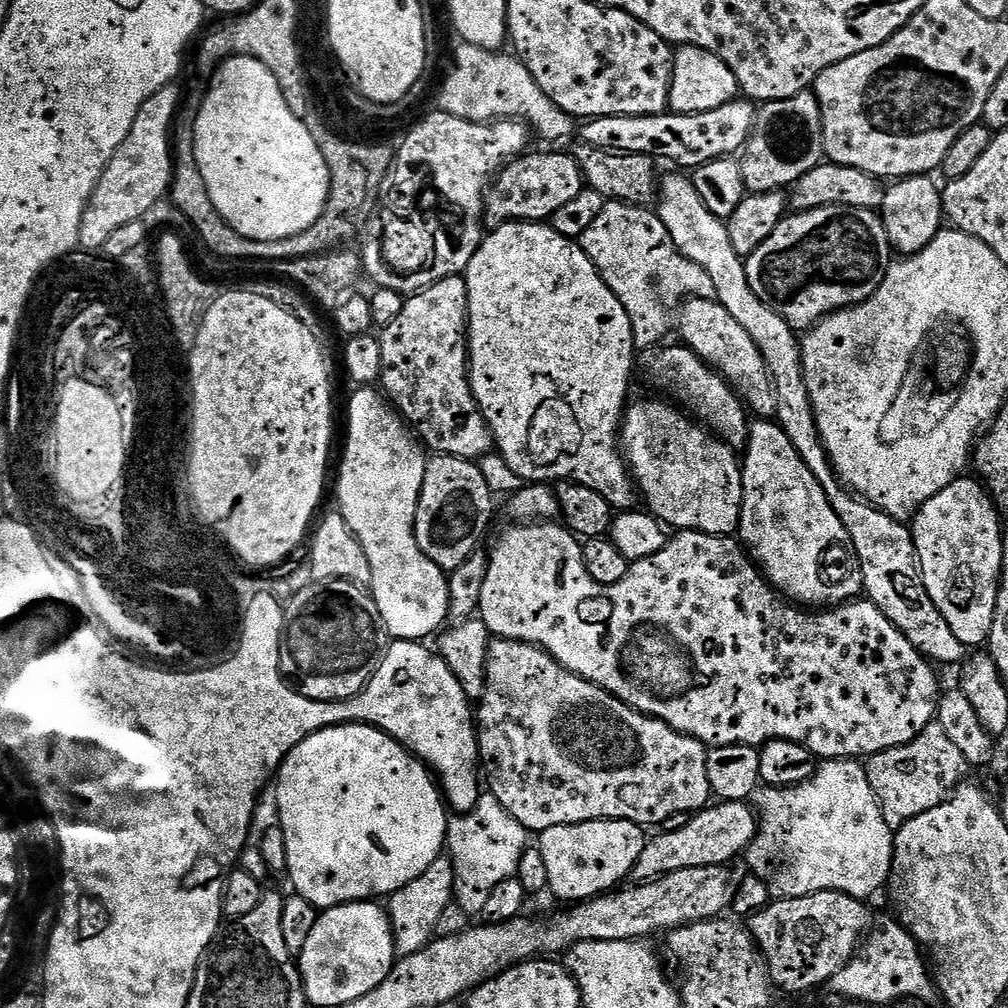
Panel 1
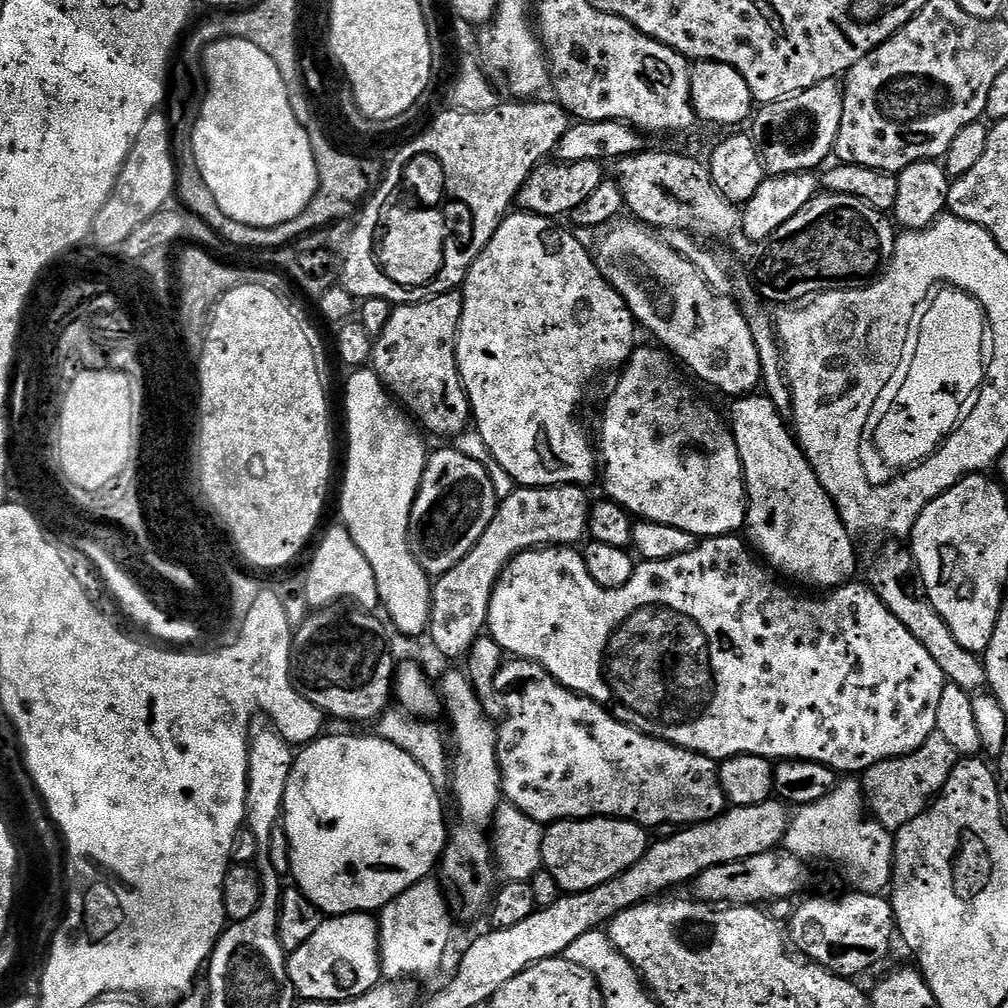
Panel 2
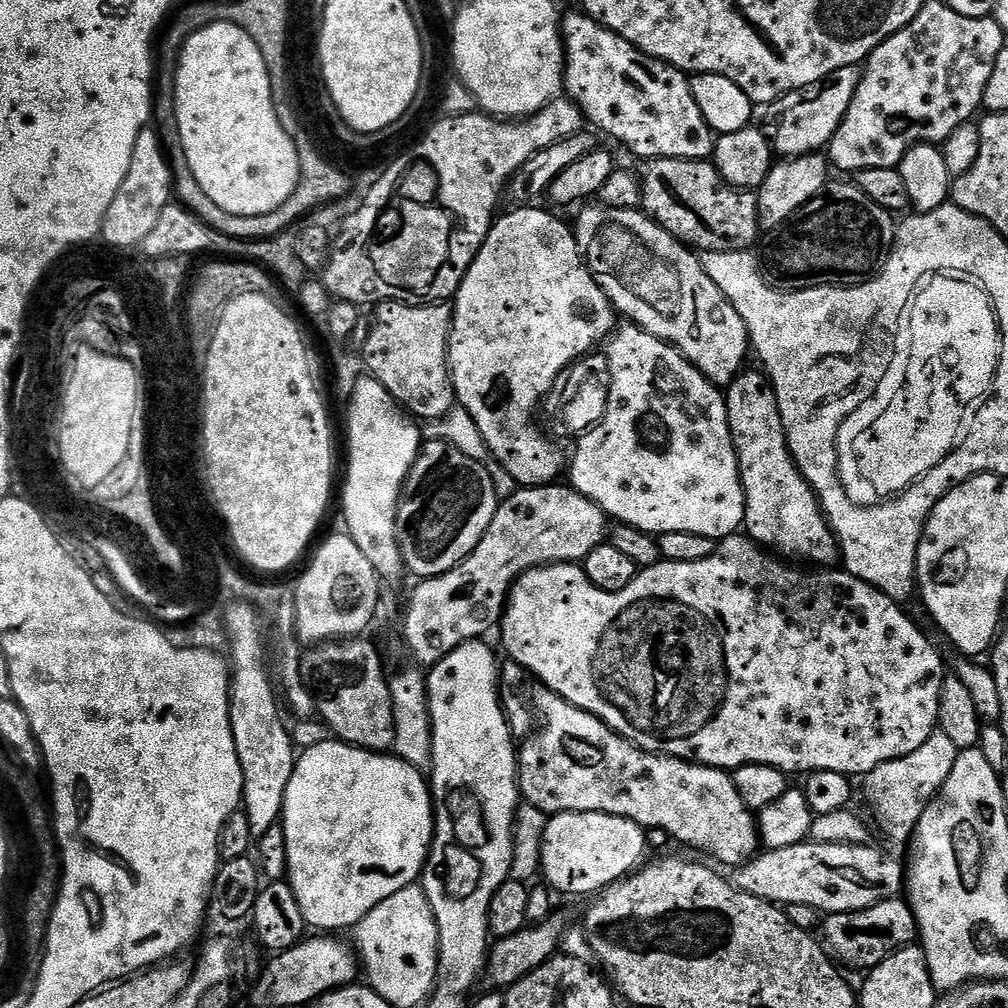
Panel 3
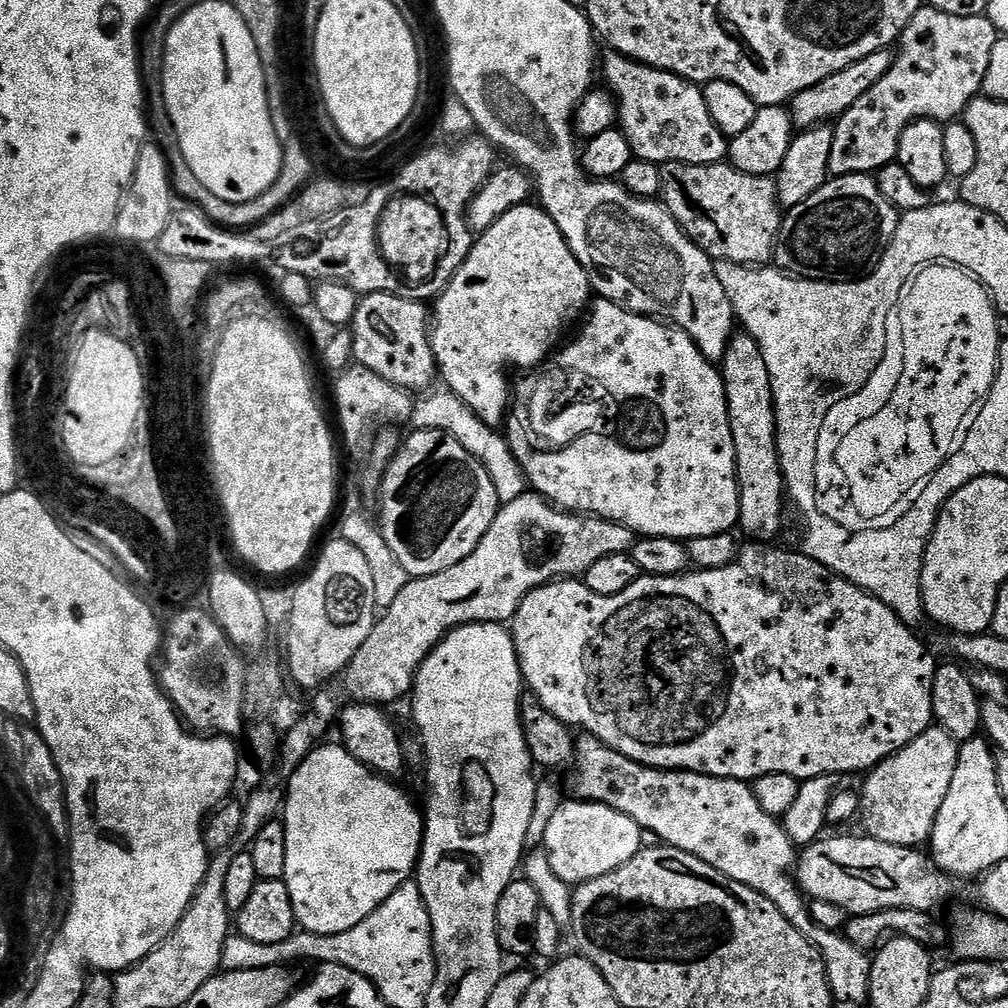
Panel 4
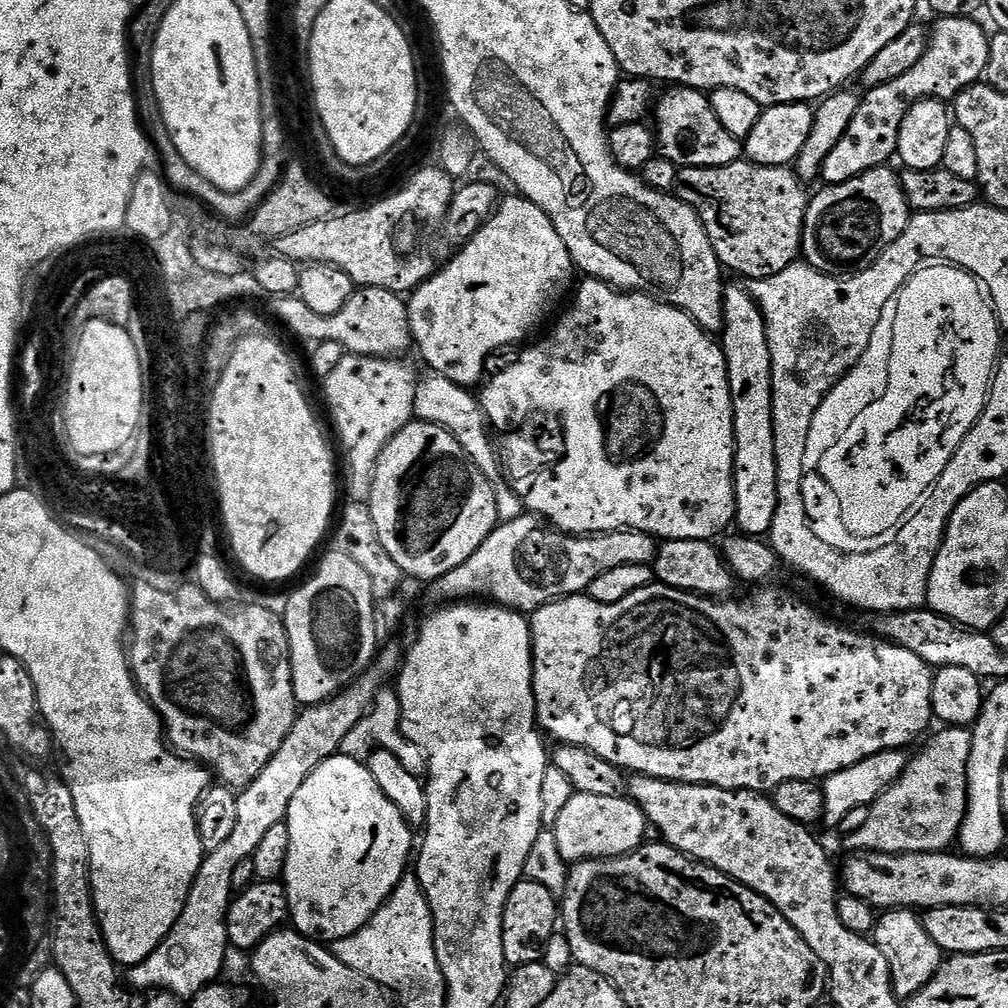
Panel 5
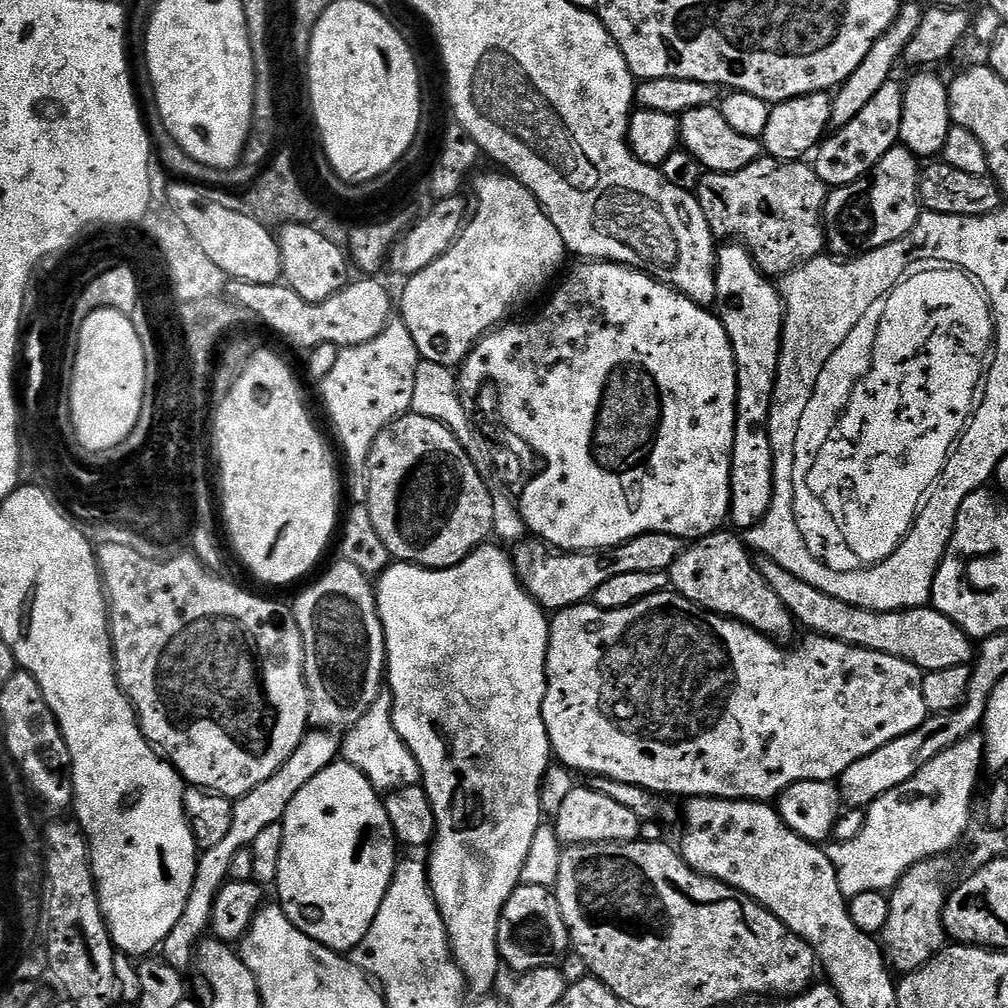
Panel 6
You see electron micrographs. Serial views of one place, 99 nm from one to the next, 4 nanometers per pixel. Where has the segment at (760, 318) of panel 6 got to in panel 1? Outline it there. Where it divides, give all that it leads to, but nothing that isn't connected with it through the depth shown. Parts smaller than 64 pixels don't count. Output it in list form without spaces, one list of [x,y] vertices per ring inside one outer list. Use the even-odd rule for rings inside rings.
[[[760,418],[749,427],[748,443],[742,454],[742,471],[744,497],[738,536],[768,583],[789,601],[812,610],[827,610],[857,599],[863,593],[864,579],[850,534],[846,534],[846,526],[838,522],[838,514],[834,514],[818,478],[810,474],[810,466],[802,462],[798,450],[794,450],[794,442],[786,438],[779,424]]]

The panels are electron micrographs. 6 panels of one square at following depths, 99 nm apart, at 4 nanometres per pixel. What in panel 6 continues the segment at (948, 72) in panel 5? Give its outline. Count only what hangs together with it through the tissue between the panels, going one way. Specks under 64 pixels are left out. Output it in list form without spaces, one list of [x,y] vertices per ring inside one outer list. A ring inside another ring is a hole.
[[[889,82],[882,86],[882,90],[878,90],[874,98],[870,98],[868,105],[855,118],[846,122],[846,126],[835,129],[815,149],[814,167],[818,178],[822,178],[822,182],[828,185],[829,189],[841,188],[856,180],[863,180],[888,151],[897,147],[903,105],[904,93],[901,85]]]

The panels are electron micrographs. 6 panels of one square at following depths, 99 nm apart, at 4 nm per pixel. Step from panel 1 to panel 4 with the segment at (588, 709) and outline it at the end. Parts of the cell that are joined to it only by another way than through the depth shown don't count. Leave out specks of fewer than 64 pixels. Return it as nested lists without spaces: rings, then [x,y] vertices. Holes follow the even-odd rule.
[[[587,734],[575,741],[576,777],[572,780],[571,795],[577,800],[588,800],[592,804],[605,804],[631,818],[645,833],[653,832],[657,841],[669,848],[677,848],[686,854],[694,854],[702,858],[714,870],[726,874],[726,878],[734,878],[734,882],[742,882],[742,886],[750,886],[750,890],[760,892],[767,900],[774,902],[784,917],[795,926],[818,951],[826,966],[828,984],[832,987],[833,997],[837,1001],[849,1000],[852,1004],[865,1003],[870,990],[870,970],[872,961],[869,953],[863,948],[854,946],[847,935],[831,932],[817,924],[812,915],[806,897],[800,891],[794,876],[793,868],[798,860],[798,852],[783,823],[777,817],[766,814],[762,806],[758,806],[758,798],[751,787],[742,780],[727,780],[717,776],[703,776],[697,772],[678,772],[662,768],[651,768],[645,764],[634,762],[620,752],[608,748],[598,738]]]

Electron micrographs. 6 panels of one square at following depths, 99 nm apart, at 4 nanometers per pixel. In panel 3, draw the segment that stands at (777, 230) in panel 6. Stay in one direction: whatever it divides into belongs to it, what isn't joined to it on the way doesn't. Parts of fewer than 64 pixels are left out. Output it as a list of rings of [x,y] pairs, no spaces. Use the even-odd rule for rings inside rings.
[[[658,158],[644,160],[642,166],[644,169],[639,169],[638,175],[643,211],[680,243],[700,252],[743,252],[753,247],[756,235],[761,235],[757,193],[727,184],[715,163],[708,160]]]

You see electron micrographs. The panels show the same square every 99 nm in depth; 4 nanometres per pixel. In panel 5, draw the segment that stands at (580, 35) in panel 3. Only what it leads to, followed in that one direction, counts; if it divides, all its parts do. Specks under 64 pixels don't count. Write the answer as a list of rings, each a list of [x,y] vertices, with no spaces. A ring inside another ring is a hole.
[[[672,86],[667,91],[657,99],[654,109],[654,135],[659,155],[680,168],[717,168],[741,159],[741,137],[732,136],[722,122],[718,122],[711,99],[701,89]]]

